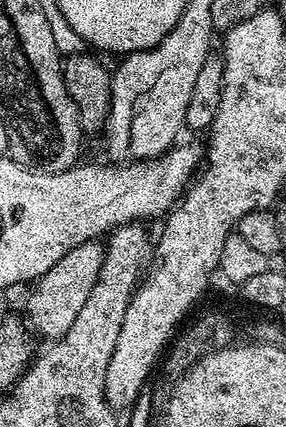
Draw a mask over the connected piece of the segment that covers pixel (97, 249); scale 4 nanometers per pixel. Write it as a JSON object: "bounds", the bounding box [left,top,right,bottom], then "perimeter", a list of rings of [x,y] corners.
{"bounds":[28,242,105,341],"perimeter":[[[100,242],[84,243],[55,261],[55,265],[51,265],[51,269],[47,269],[47,273],[36,280],[32,288],[33,296],[29,299],[28,326],[33,326],[43,338],[49,339],[45,341],[61,339],[71,329],[71,325],[75,325],[75,317],[79,317],[87,297],[91,297],[95,281],[99,281],[99,269],[103,269],[104,256],[105,248]]]}

